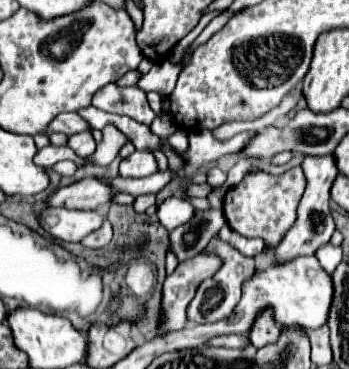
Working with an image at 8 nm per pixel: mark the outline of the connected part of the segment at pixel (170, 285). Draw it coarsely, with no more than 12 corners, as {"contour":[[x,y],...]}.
{"contour":[[199,251],[167,275],[160,328],[185,327],[185,311],[221,257]]}

